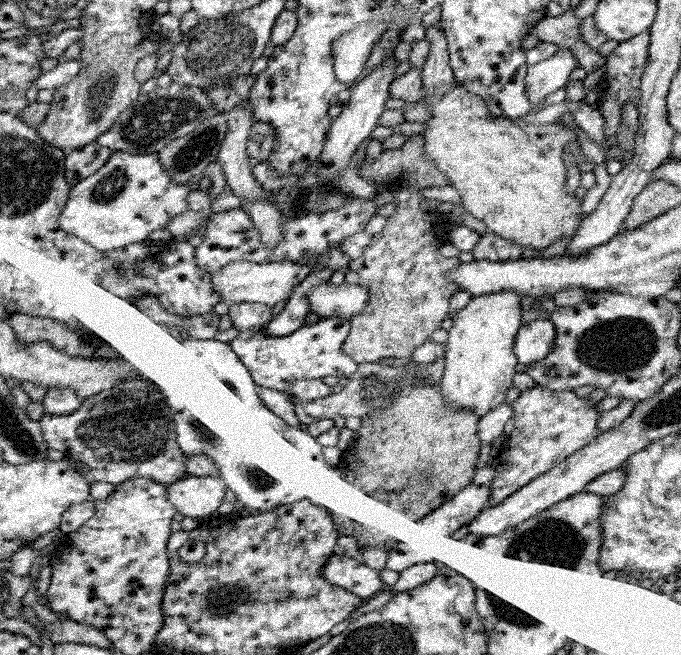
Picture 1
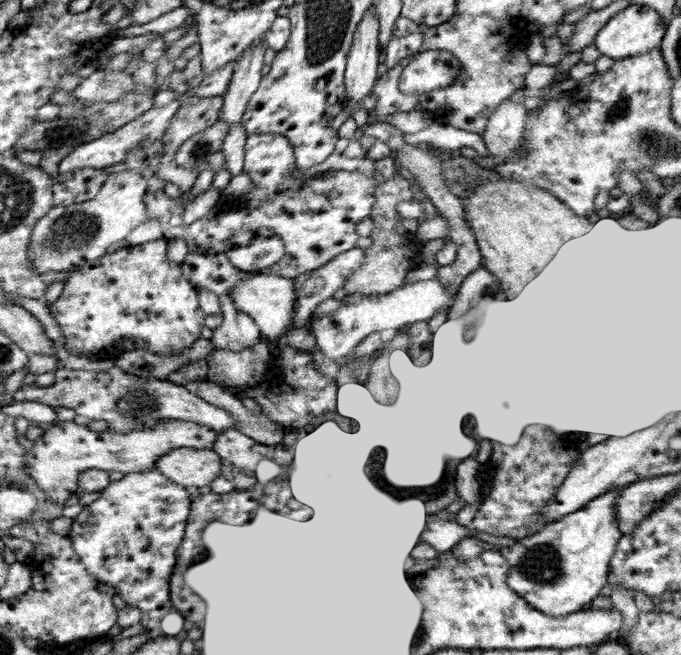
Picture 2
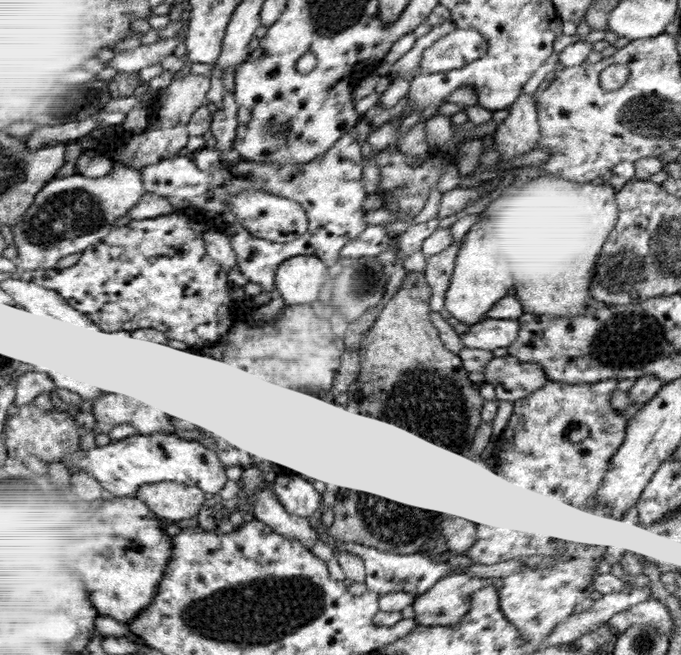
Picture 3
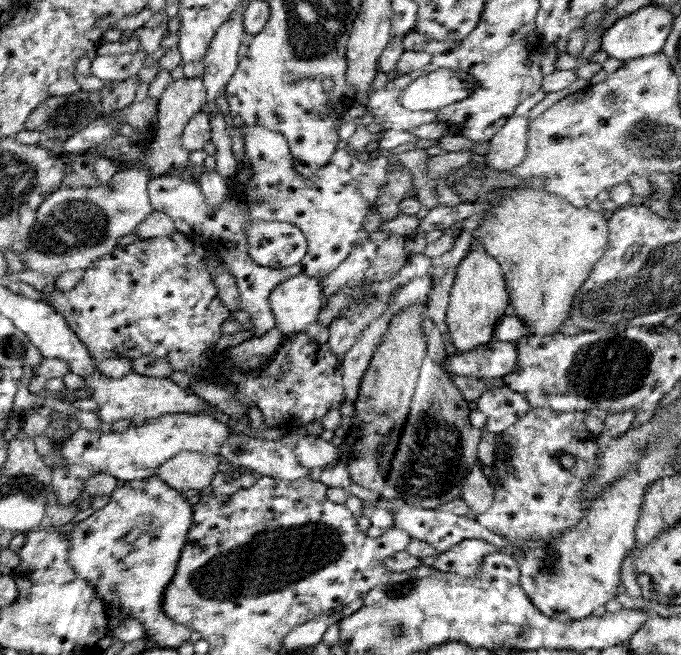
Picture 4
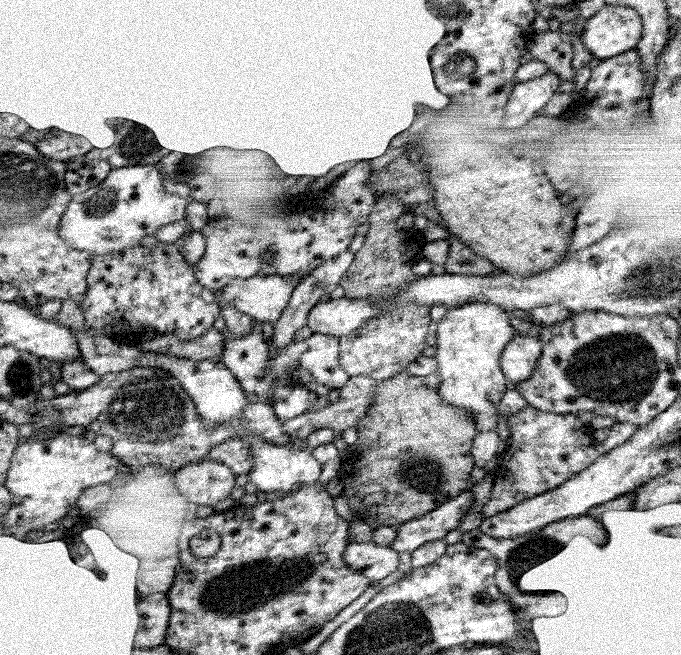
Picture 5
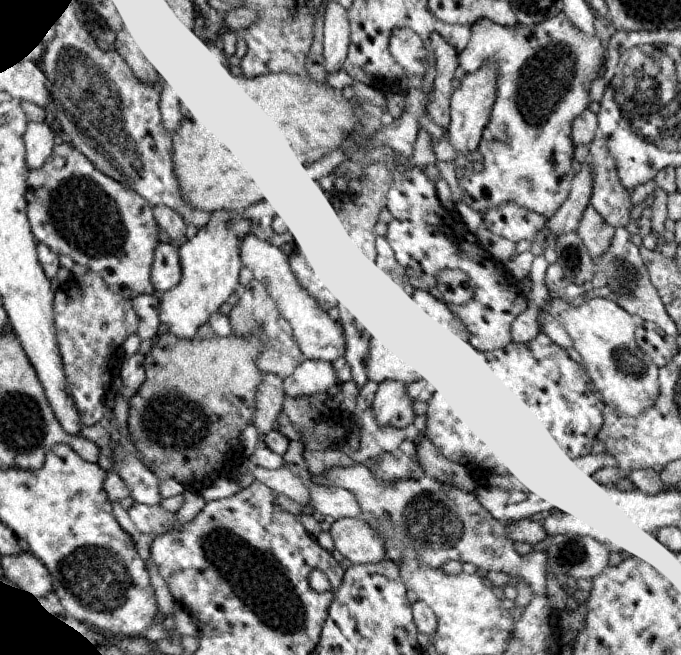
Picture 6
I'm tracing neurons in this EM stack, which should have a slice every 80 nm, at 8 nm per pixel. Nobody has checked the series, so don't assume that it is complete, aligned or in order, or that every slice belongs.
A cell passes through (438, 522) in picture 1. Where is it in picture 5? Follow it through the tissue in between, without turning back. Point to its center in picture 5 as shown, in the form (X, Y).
(432, 528)

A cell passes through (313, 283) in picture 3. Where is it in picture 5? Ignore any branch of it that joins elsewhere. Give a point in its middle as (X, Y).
(264, 299)

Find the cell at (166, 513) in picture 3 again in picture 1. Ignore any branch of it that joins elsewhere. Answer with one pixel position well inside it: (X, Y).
(198, 496)

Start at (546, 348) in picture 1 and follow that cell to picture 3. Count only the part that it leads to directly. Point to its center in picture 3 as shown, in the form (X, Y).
(490, 335)

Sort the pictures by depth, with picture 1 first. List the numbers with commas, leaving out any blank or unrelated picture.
1, 5, 6, 2, 4, 3

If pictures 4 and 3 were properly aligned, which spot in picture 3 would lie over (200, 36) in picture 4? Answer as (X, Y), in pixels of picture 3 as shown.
(209, 34)

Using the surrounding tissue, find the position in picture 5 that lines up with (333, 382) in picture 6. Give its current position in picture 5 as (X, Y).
(306, 349)

